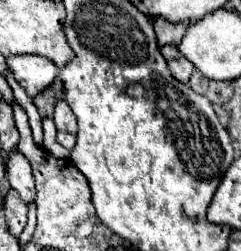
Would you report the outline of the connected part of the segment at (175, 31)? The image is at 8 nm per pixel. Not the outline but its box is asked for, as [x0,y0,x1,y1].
[154,17,188,47]

